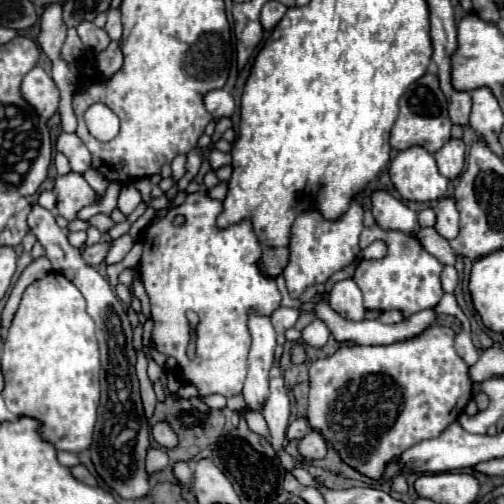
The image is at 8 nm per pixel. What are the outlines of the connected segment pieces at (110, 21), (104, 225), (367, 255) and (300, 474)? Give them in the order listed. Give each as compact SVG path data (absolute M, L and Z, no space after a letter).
M107 11L107 25L105 25L107 35L113 41L121 39L121 21L119 21L119 11Z
M97 215L97 217L89 219L89 223L91 223L93 227L97 227L101 233L107 233L111 227L115 227L115 223L111 221L109 215Z
M375 241L367 248L361 250L358 259L381 259L387 254L387 247L383 241Z
M293 468L290 473L305 487L315 487L317 482L305 468Z

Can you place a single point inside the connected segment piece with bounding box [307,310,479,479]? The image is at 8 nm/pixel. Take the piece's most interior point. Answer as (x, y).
(372, 403)

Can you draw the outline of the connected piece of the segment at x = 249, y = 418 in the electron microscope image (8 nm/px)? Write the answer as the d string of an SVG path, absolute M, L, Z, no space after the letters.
M262 410L247 411L245 418L248 427L253 432L264 436L266 439L269 439L271 437L269 428L262 414Z

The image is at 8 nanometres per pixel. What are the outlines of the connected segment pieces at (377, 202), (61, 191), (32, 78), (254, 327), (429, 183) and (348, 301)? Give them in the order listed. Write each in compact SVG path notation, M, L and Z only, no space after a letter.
M373 191L373 217L383 229L397 229L415 235L419 231L417 213L411 211L403 201L395 199L389 191Z
M67 173L63 177L57 177L55 195L57 195L57 213L67 221L77 219L77 213L83 207L99 203L99 195L85 181L83 173Z
M43 67L31 69L21 83L21 95L35 107L35 111L49 119L51 115L57 113L59 107L59 89L53 83L51 75L43 71Z
M249 311L247 327L251 333L251 349L243 397L247 409L259 409L269 397L269 367L273 365L273 349L277 335L271 325L271 319L255 311Z
M421 145L399 151L389 167L391 181L407 201L433 201L445 195L449 179L437 169L435 157Z
M343 279L343 281L335 283L335 287L329 293L329 303L345 319L361 321L365 315L363 295L353 279Z

